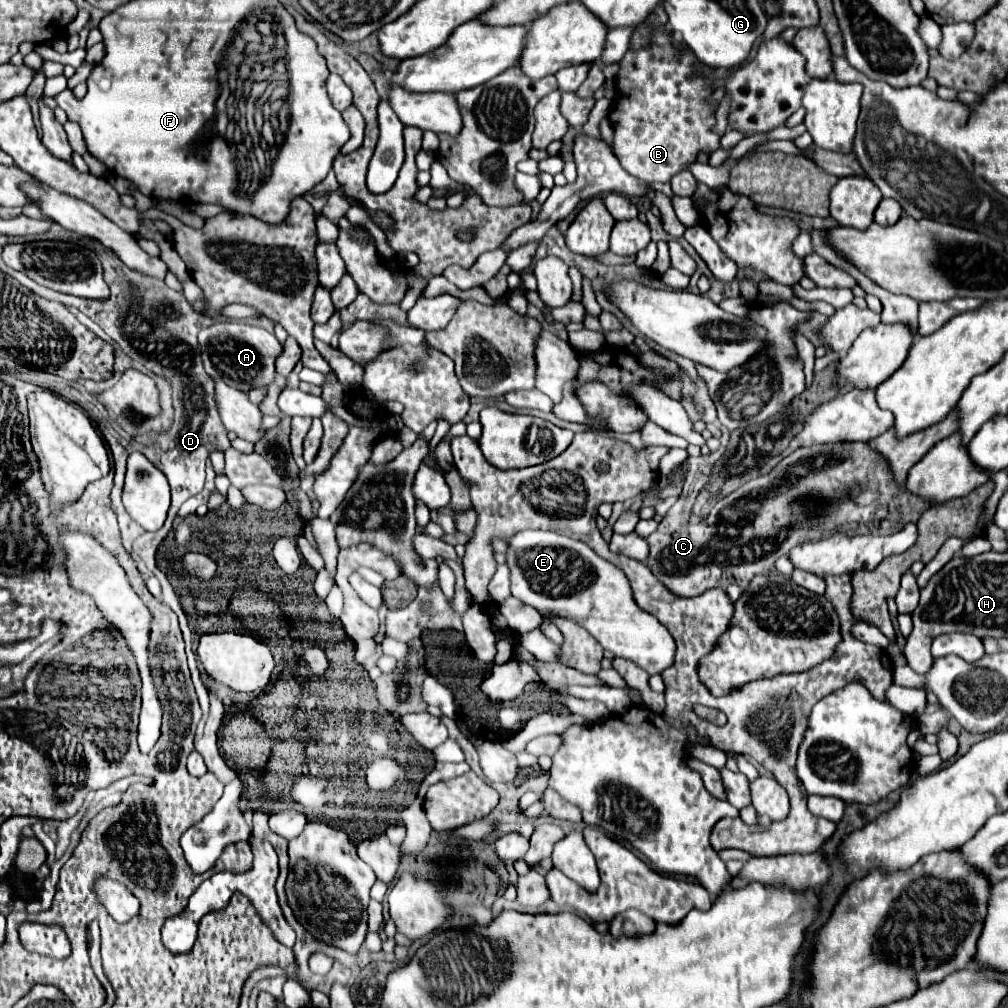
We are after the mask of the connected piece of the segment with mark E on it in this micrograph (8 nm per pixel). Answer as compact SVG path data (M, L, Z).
M520 531L508 543L506 557L512 595L534 607L542 615L542 623L552 623L550 617L574 621L594 635L604 649L612 651L616 657L634 661L648 675L662 673L674 665L676 643L670 631L634 603L624 573L598 557L582 541L554 531Z

